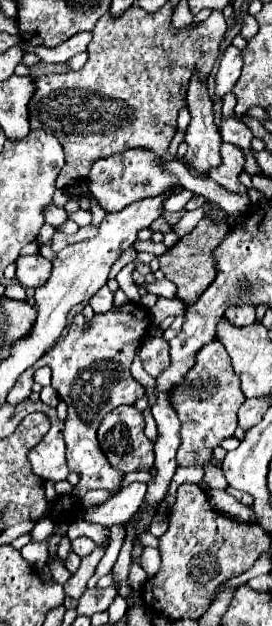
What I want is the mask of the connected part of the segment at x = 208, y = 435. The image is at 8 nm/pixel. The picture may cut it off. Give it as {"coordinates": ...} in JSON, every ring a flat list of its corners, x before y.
{"coordinates":[[219,340,209,342,195,354,193,368,185,374,183,382,169,392,169,400,181,422,181,446,177,450,177,464,203,466,207,490,223,490,227,486,227,480,223,476,223,470,219,466,213,466,213,450,221,446,225,438,233,436,237,428,237,410,245,402,245,394,241,392,239,376,231,368,231,360,225,358]]}

